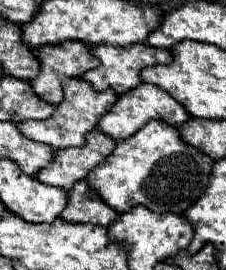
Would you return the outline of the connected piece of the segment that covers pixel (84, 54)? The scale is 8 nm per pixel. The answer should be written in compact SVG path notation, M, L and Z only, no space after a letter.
M63 41L57 45L45 45L35 49L41 61L39 77L31 79L35 93L43 101L59 105L63 101L63 81L71 77L81 77L85 71L99 67L99 59L93 57L91 45L81 41Z

